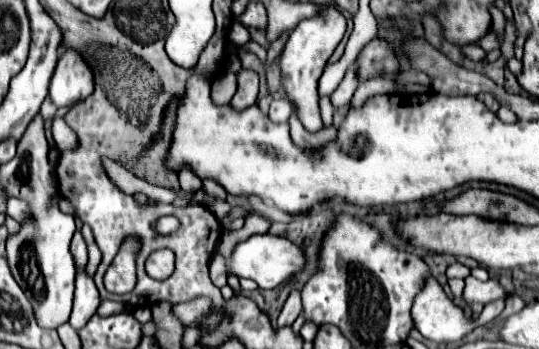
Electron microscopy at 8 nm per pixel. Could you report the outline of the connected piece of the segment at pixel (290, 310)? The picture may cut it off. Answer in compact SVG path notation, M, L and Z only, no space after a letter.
M292 289L280 315L278 315L278 327L286 327L286 325L292 325L294 319L302 313L302 301L300 301L300 291L298 289Z

